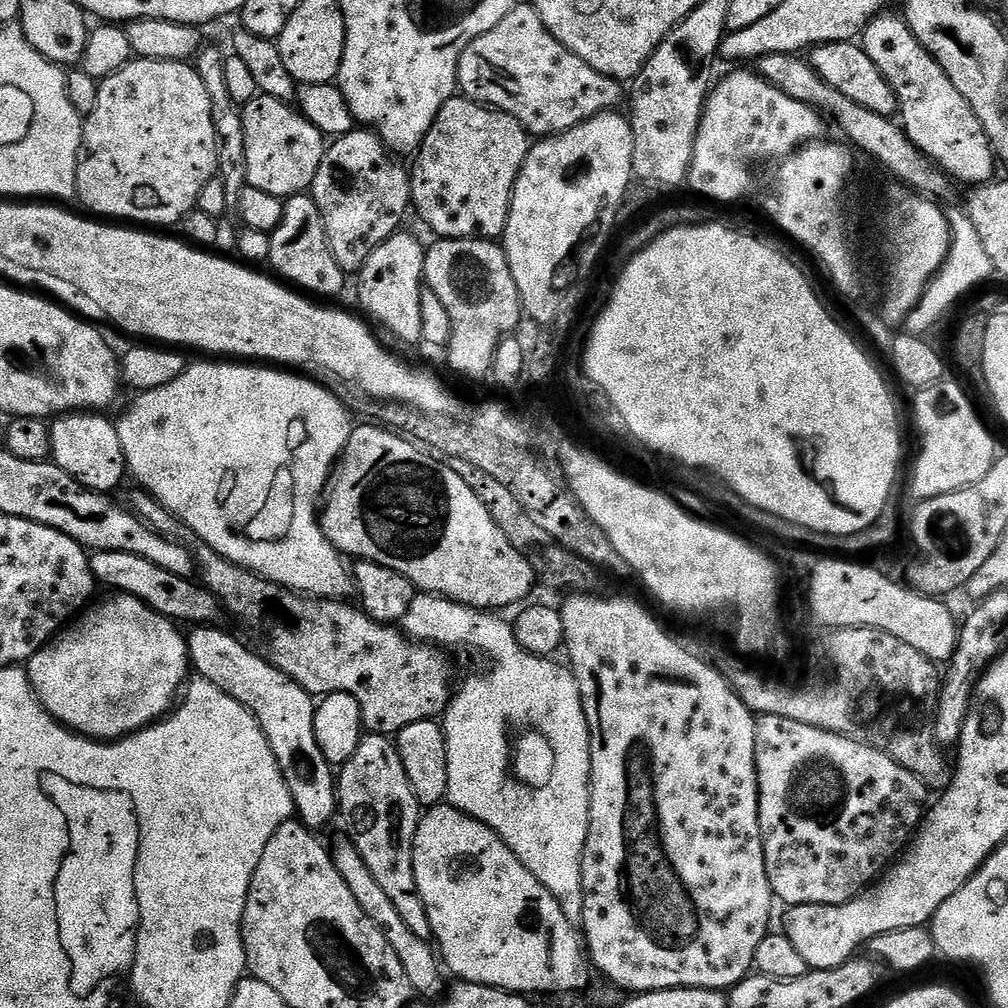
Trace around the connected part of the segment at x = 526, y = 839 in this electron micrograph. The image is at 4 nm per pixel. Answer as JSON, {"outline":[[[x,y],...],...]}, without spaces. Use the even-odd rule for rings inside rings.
{"outline":[[[417,594],[409,606],[407,614],[402,621],[402,631],[405,636],[416,642],[431,642],[436,646],[444,644],[461,644],[464,648],[477,648],[482,655],[488,656],[493,664],[492,672],[484,672],[481,676],[472,676],[460,689],[455,689],[454,695],[448,701],[448,708],[442,717],[442,727],[446,738],[446,778],[448,779],[447,803],[457,808],[462,814],[490,826],[514,850],[514,854],[524,863],[526,870],[550,890],[550,894],[562,906],[566,918],[576,922],[582,914],[582,854],[586,846],[588,833],[588,815],[590,814],[590,730],[586,722],[584,707],[580,701],[578,682],[571,667],[555,664],[555,659],[535,656],[527,652],[516,641],[516,629],[511,623],[503,620],[503,615],[493,614],[488,610],[467,608],[465,604],[456,604],[453,600],[445,600],[442,596],[431,594]]]}

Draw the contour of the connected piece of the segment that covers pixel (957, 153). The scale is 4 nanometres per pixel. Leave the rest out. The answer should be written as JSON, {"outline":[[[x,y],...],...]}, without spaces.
{"outline":[[[881,14],[866,25],[862,33],[862,47],[870,62],[878,66],[882,78],[896,96],[898,120],[904,133],[946,177],[953,181],[961,180],[964,184],[972,184],[971,186],[989,183],[997,175],[998,157],[992,151],[986,130],[982,130],[982,122],[978,122],[978,114],[974,114],[970,102],[966,102],[966,98],[958,94],[954,82],[946,78],[946,70],[942,70],[942,66],[938,66],[938,62],[925,50],[922,42],[918,42],[918,38],[909,30],[908,23],[899,15],[888,15]]]}

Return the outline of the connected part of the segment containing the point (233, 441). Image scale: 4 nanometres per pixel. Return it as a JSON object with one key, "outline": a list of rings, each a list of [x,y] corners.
{"outline":[[[244,362],[216,363],[220,364],[189,363],[184,373],[174,378],[174,382],[166,386],[158,386],[158,390],[139,393],[135,397],[137,400],[129,406],[128,413],[121,420],[115,421],[118,442],[122,442],[122,450],[128,463],[127,471],[131,479],[133,476],[140,483],[137,485],[143,491],[150,493],[167,512],[173,512],[199,540],[209,544],[222,558],[250,570],[255,576],[261,576],[264,580],[281,584],[297,594],[326,600],[347,597],[347,592],[353,591],[354,580],[350,575],[349,565],[347,568],[343,564],[345,561],[341,553],[337,552],[334,545],[324,537],[324,530],[318,519],[318,505],[329,487],[330,477],[338,461],[343,457],[344,448],[354,427],[353,417],[333,391],[325,386],[324,389],[322,385],[315,384],[312,380],[303,380],[300,376],[287,376],[284,373],[287,371],[277,370],[272,366],[249,366]]]}

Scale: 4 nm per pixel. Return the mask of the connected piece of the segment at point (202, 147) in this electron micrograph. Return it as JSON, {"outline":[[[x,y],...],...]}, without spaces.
{"outline":[[[133,58],[122,70],[100,81],[98,103],[84,120],[84,146],[76,171],[76,196],[92,211],[89,213],[100,218],[115,218],[140,226],[179,225],[180,219],[196,208],[202,186],[217,175],[216,146],[210,94],[206,94],[206,86],[202,86],[202,78],[195,67],[183,60]]]}

